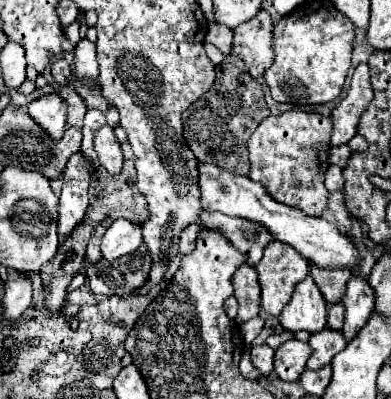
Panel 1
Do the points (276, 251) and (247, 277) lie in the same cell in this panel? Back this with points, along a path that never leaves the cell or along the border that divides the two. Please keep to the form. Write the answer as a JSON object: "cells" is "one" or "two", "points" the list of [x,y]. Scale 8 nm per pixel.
{"cells":"two","points":[[255,267],[255,270],[257,271],[259,277],[259,284],[262,290],[262,309]]}

